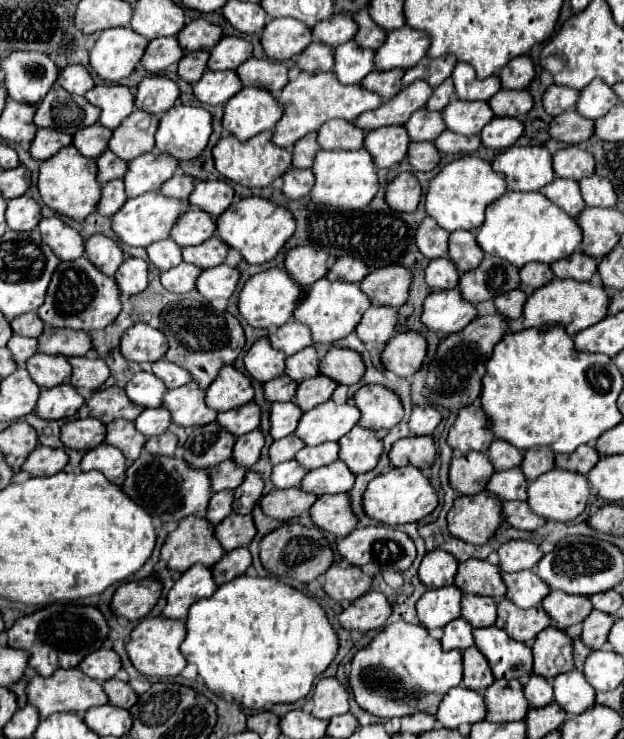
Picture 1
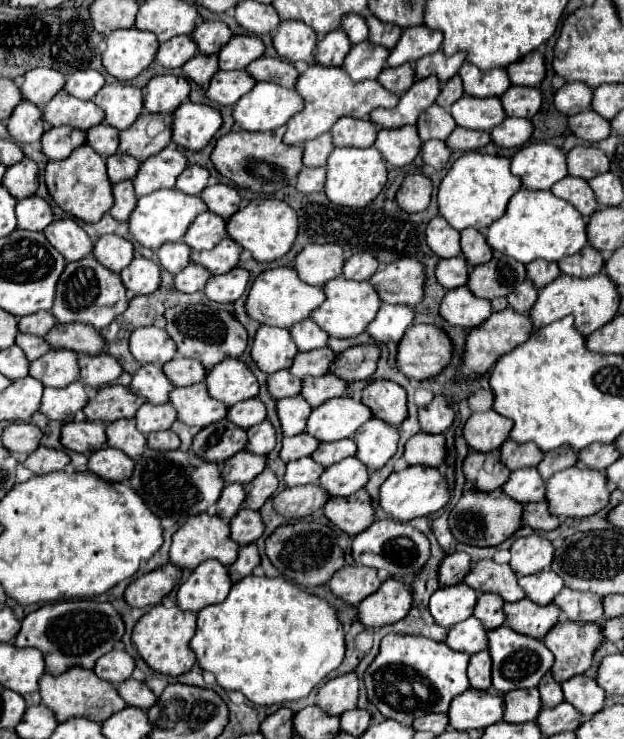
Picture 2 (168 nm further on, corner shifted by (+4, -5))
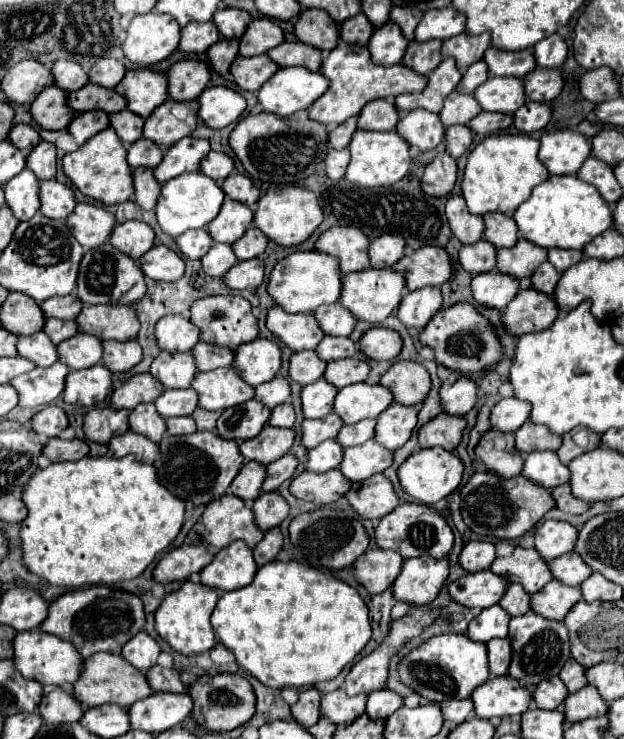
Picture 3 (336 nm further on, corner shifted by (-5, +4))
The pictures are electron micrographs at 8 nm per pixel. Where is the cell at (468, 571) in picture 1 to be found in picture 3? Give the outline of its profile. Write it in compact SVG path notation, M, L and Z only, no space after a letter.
M517 546L511 556L495 558L491 570L509 578L509 582L519 582L529 594L535 594L553 580L551 570L547 570L547 562L535 548Z

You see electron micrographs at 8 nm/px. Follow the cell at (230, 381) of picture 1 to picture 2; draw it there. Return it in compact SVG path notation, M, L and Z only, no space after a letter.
M224 359L206 375L208 395L232 407L258 395L258 381L240 359Z

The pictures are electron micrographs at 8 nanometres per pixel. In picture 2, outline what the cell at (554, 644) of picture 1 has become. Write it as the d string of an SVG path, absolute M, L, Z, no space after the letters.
M562 619L542 639L554 655L554 665L550 669L550 675L554 675L558 683L574 675L582 675L590 667L594 651L604 641L600 635L600 627L602 621L574 623Z

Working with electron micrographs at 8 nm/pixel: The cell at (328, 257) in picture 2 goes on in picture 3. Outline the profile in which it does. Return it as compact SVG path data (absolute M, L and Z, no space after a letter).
M335 226L323 232L315 244L319 252L327 252L341 260L341 272L367 270L369 238L357 226Z

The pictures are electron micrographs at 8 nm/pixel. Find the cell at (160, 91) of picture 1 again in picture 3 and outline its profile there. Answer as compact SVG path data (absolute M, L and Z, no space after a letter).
M179 60L169 72L169 96L175 102L187 102L199 98L211 80L209 64L201 60Z

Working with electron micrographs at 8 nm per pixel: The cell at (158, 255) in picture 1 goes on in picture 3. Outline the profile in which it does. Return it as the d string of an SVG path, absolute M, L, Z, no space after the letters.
M187 230L185 234L181 234L177 238L177 244L185 258L199 260L211 248L213 238L211 238L211 234L207 234L207 230Z

